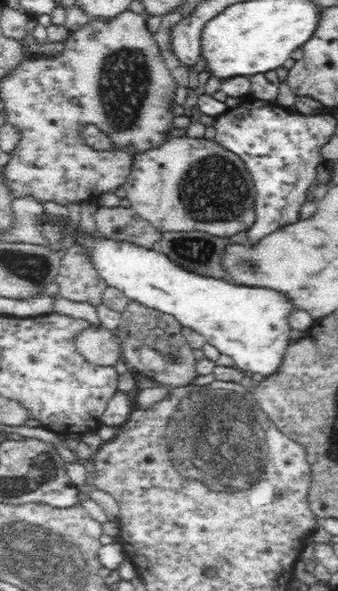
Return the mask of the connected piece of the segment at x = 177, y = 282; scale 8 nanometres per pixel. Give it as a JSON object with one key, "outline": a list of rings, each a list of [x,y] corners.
{"outline":[[[63,220],[62,242],[79,246],[107,287],[118,289],[131,301],[169,314],[180,324],[204,335],[206,342],[231,356],[234,366],[246,372],[274,376],[287,352],[290,330],[286,317],[292,312],[289,300],[275,290],[250,288],[228,283],[222,278],[200,276],[173,262],[156,247],[148,249],[128,241],[104,237],[82,229],[78,221]]]}

